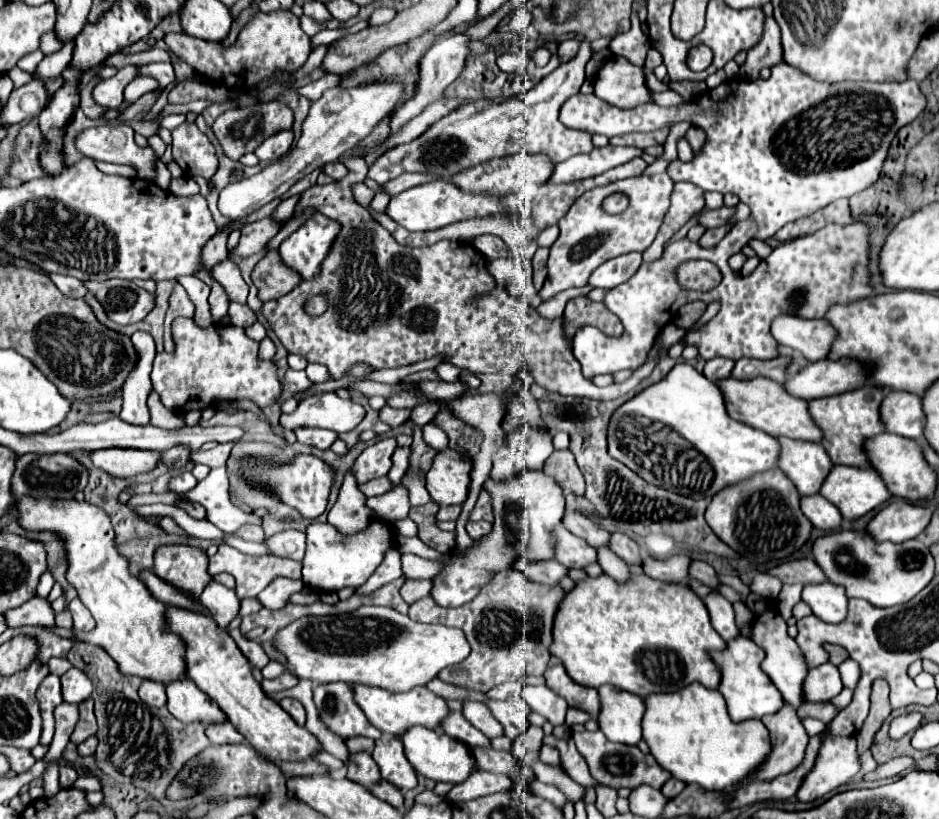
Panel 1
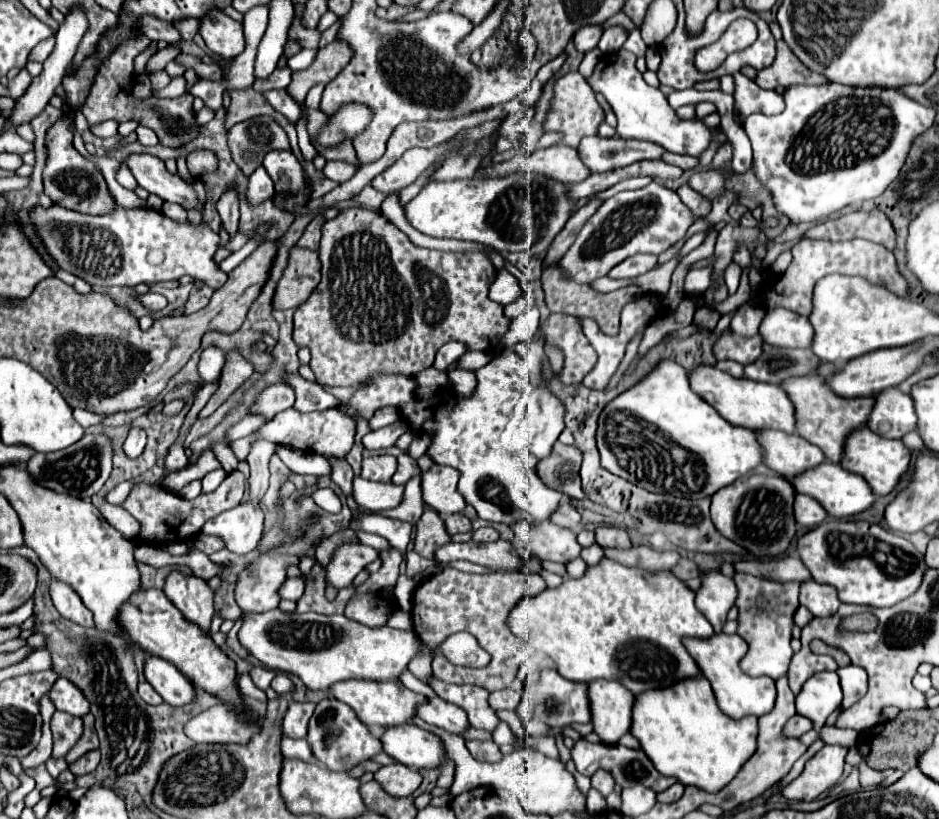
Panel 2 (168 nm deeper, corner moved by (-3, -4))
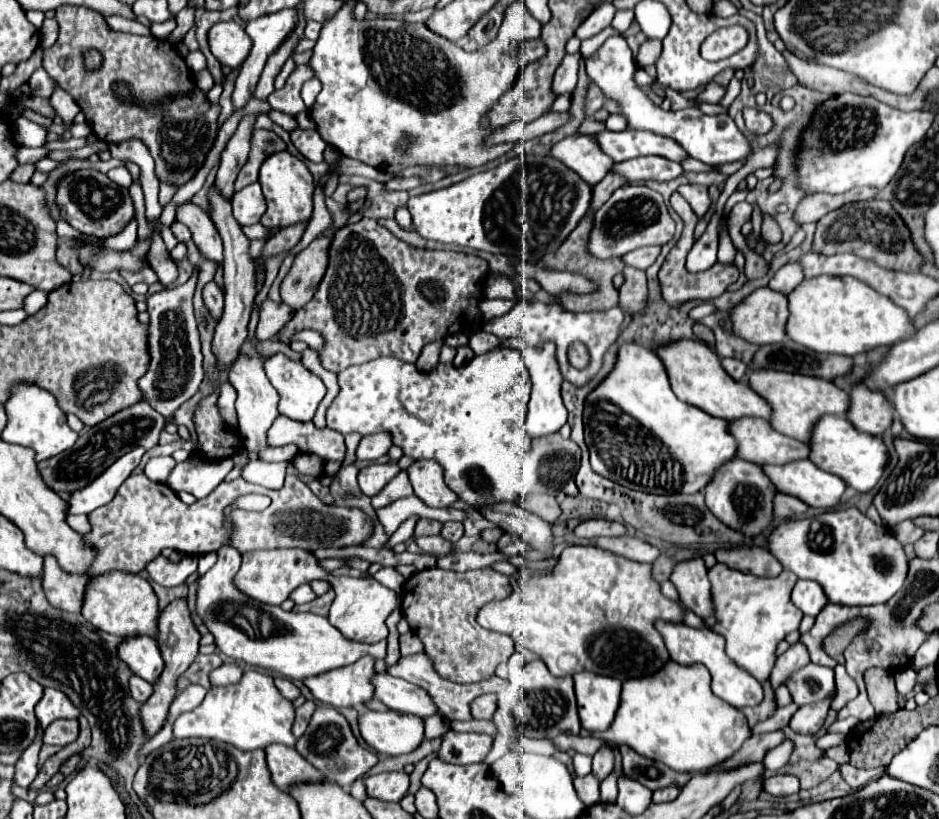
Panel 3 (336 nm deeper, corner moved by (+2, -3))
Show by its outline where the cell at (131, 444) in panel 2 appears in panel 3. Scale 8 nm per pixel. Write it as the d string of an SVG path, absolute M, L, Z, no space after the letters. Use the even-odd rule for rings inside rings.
M142 447L132 449L130 453L126 453L122 459L118 459L114 465L110 465L100 477L96 477L90 485L86 485L84 489L78 489L78 493L72 493L68 499L68 515L76 515L76 513L90 513L106 503L110 503L116 493L118 487L128 479L128 475L136 469L136 465L140 463L144 455Z

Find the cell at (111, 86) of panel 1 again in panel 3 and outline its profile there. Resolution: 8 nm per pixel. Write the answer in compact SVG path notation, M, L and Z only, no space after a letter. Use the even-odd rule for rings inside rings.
M184 7L178 15L176 15L176 29L172 31L172 35L168 37L168 41L172 41L172 43L178 43L180 41L180 37L184 37L186 33L188 33L188 29L194 25L194 13L196 13L196 9L194 7Z

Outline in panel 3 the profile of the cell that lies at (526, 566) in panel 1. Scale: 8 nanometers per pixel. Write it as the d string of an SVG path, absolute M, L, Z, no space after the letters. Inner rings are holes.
M432 535L432 537L416 537L416 545L430 553L430 555L448 555L450 553L450 543L446 539L442 539L440 535Z

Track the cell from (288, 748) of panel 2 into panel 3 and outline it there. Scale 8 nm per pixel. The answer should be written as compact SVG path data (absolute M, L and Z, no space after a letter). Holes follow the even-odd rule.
M250 669L234 685L212 687L202 705L198 705L194 711L178 715L178 719L172 723L172 729L176 739L182 737L218 739L242 751L264 749L270 743L284 743L288 747L294 747L296 745L296 737L292 735L294 713L296 711L292 701L282 697L278 687L274 685L272 675Z

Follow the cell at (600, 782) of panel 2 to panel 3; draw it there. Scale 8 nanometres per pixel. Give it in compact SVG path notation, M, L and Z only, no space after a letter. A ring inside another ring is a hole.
M608 745L600 747L598 753L594 755L594 761L592 761L592 771L596 773L598 779L604 779L610 771L614 769L614 753Z

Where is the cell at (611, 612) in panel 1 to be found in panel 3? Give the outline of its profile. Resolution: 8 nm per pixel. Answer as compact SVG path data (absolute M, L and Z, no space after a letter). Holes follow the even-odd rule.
M570 545L546 575L526 575L526 571L520 569L514 575L512 593L502 601L486 603L478 611L478 623L484 629L510 635L518 645L534 651L556 677L592 671L626 681L662 669L668 661L668 649L664 647L662 635L654 629L654 621L682 621L682 615L680 605L660 593L660 585L652 579L652 565L636 563L592 545Z

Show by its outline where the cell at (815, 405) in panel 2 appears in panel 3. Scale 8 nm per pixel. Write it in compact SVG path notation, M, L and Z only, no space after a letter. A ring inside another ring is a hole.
M748 369L746 375L748 375L750 389L754 389L758 395L762 395L762 399L770 403L772 427L802 443L810 441L812 427L822 415L826 413L844 415L848 409L848 399L850 399L848 393L838 389L834 383L818 379L818 377L786 373L786 371L776 371L776 369Z

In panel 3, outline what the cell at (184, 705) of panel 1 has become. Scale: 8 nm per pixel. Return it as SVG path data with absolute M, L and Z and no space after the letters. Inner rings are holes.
M124 637L122 645L118 645L118 659L150 683L154 683L164 669L160 649L152 637Z

